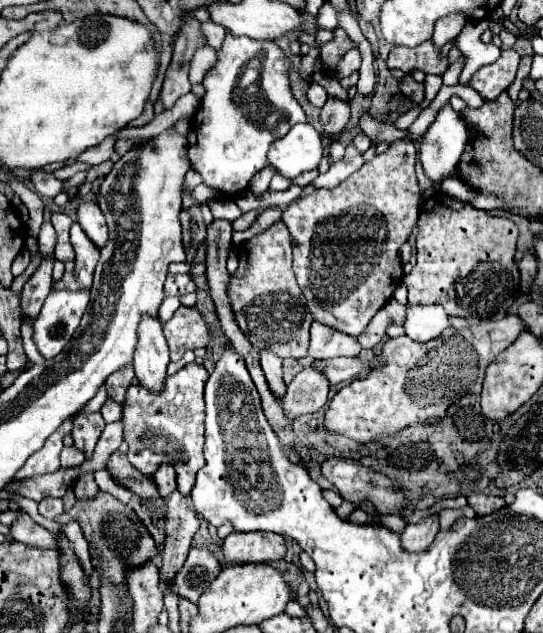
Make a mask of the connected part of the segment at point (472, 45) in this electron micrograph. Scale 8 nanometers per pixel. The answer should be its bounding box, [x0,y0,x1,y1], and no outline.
[457,17,501,85]

